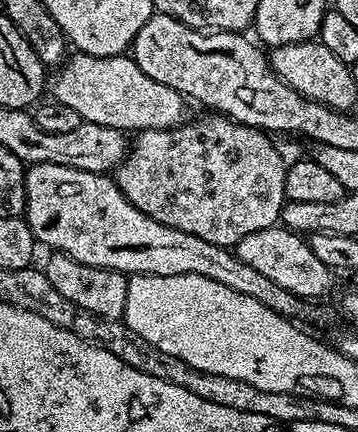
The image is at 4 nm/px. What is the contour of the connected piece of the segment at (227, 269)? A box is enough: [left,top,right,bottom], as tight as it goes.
[24,163,340,330]

